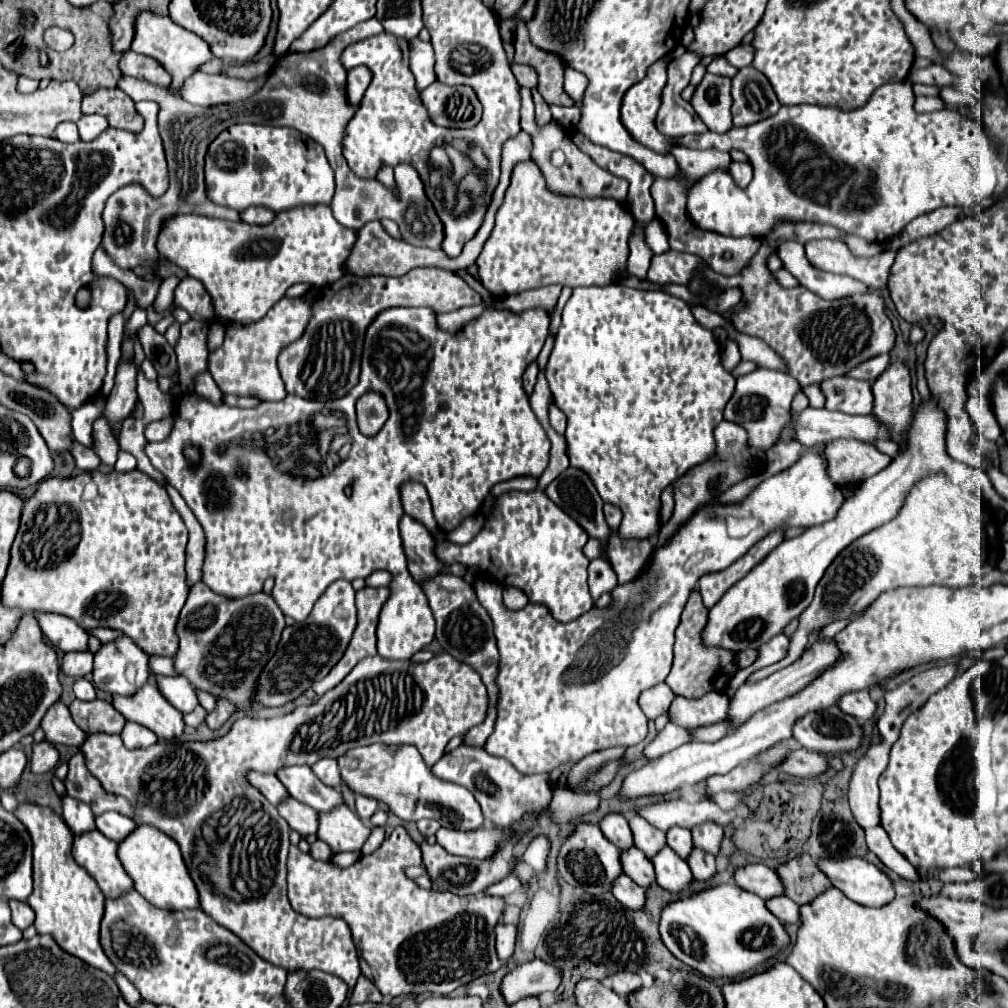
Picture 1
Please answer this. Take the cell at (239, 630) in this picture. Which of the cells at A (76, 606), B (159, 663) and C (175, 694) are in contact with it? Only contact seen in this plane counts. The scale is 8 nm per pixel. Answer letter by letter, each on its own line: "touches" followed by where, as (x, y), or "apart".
A: touches (177, 622)
B: touches (174, 667)
C: touches (187, 679)

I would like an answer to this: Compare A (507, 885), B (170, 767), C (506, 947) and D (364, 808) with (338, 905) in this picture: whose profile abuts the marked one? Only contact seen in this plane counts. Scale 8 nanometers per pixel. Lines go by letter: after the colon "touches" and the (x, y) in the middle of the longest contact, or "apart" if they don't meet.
A: touches (494, 896)
B: touches (320, 915)
C: touches (495, 943)
D: apart

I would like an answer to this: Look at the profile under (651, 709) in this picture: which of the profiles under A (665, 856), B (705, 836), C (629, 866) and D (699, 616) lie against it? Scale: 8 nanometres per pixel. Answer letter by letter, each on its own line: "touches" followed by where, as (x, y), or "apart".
A: apart
B: apart
C: apart
D: touches (672, 691)

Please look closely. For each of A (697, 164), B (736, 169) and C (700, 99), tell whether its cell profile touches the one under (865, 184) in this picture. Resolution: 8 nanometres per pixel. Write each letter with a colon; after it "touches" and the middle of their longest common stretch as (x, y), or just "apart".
A: touches (710, 171)
B: touches (736, 183)
C: touches (719, 132)

